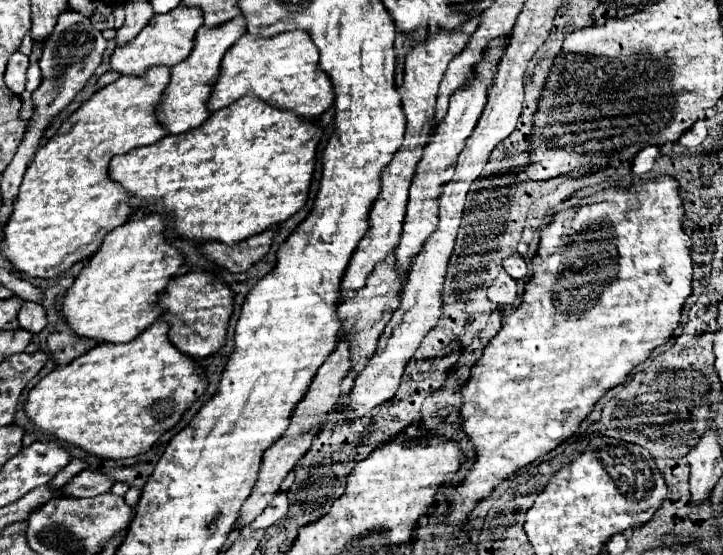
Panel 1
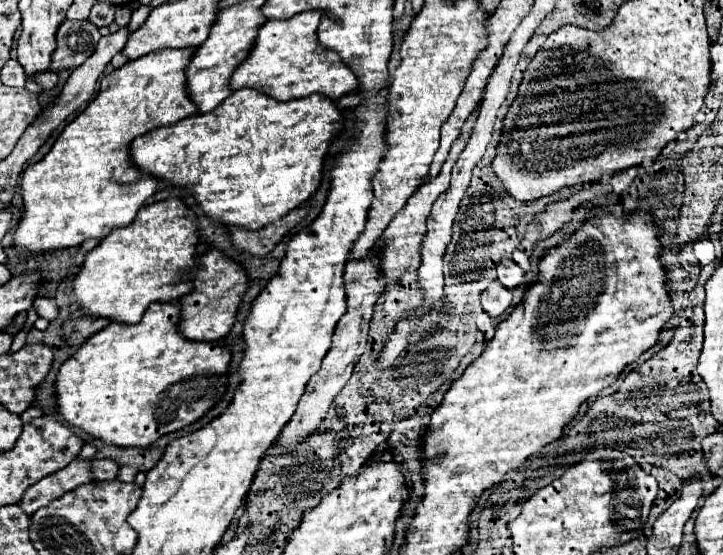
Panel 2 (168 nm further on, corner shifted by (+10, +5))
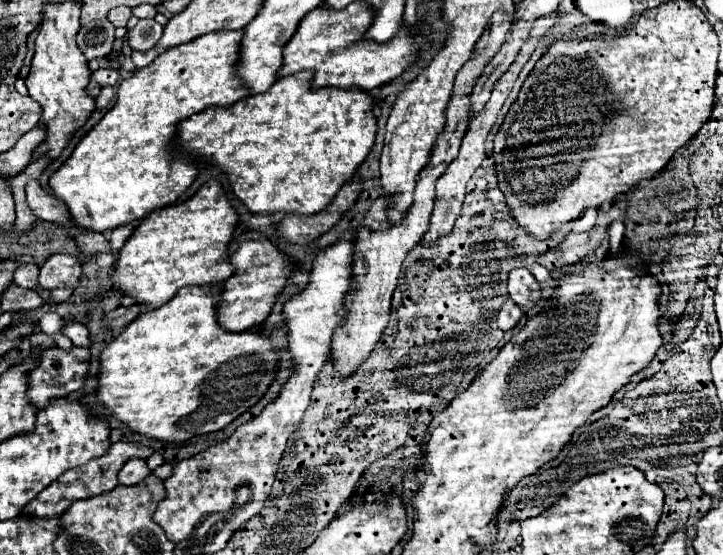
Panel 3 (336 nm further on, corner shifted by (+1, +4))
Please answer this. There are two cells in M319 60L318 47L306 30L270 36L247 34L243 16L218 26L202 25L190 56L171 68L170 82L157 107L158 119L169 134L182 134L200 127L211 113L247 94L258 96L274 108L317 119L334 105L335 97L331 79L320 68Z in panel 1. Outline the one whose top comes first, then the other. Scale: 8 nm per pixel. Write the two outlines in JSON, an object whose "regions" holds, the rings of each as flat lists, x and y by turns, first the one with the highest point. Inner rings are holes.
{"regions":[[[237,16,218,26,207,27,202,25,198,30,194,42,194,49,186,60,171,68,171,78,164,91,160,105,157,107,157,116,169,134,182,134,198,128,211,116,208,102,212,89,220,75,222,60,225,52,247,33,247,22,243,16]],[[306,30,282,31,264,36,245,33,225,52,220,75,210,95,210,113,226,108,247,94,253,94,274,108,319,118,334,105,331,79,320,68,318,47]]]}

